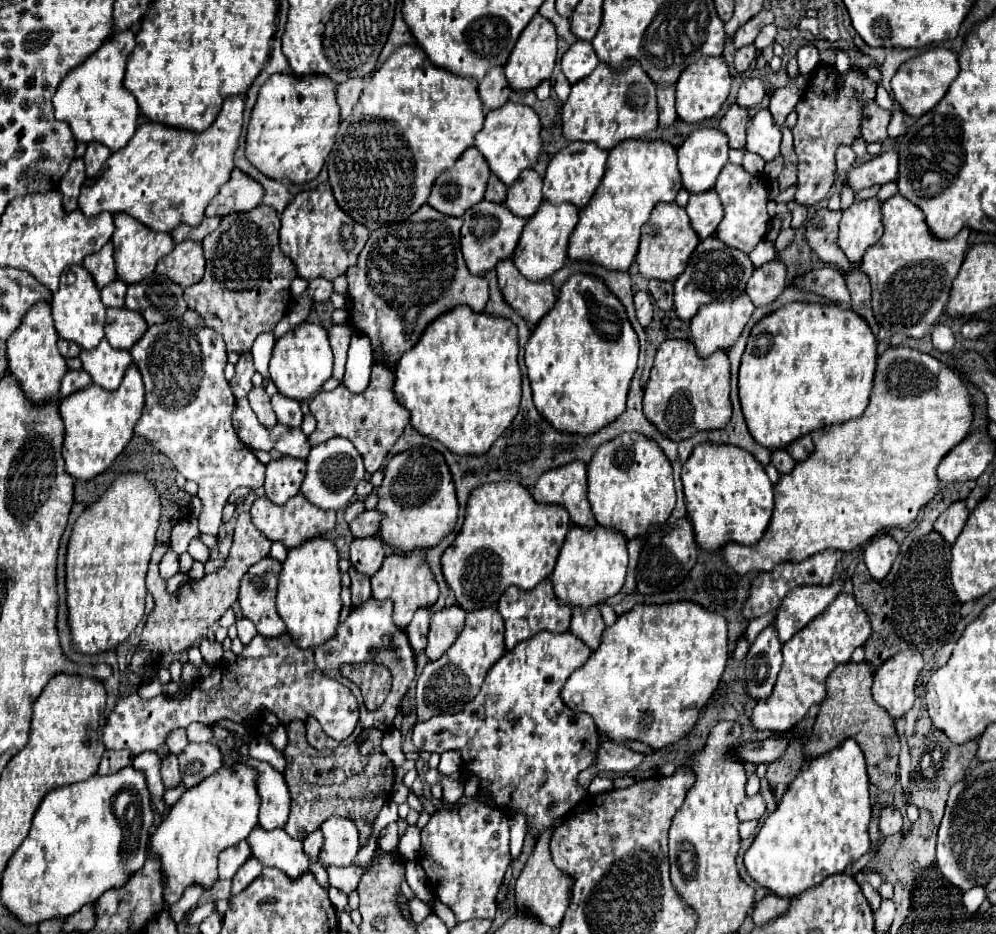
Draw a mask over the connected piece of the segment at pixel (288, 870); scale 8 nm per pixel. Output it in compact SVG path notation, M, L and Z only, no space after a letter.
M258 826L250 832L248 844L254 858L264 866L280 868L292 880L310 872L310 856L302 850L302 842L290 838L284 830L266 832Z

